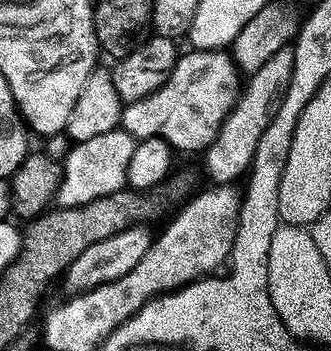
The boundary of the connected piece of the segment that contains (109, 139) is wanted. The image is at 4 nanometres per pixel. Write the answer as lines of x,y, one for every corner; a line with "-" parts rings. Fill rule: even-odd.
116,128
109,132
101,132
101,136
93,136
93,140
74,143
67,153
67,157
62,160
63,175
59,181
59,192
57,202
59,206
80,206
89,204
89,200
97,200
101,196
116,194
118,190
127,186
127,169
129,160
133,160
133,148
136,139
128,130

